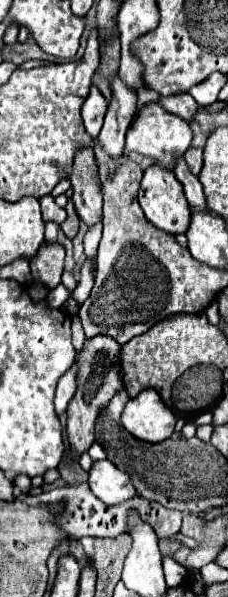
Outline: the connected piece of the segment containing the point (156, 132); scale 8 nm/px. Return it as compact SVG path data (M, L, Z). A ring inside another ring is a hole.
M149 102L147 106L141 108L133 128L127 132L123 156L129 156L129 152L139 152L155 158L163 168L173 170L173 164L177 164L177 160L183 158L183 154L191 148L191 140L193 140L193 132L185 120L165 112L157 102Z

